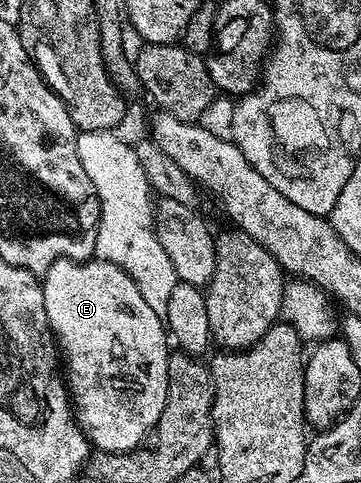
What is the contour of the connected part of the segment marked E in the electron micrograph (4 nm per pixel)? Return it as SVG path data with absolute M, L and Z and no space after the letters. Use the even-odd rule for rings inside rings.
M59 259L54 266L49 269L44 276L42 276L42 286L44 288L44 300L46 301L46 317L48 318L48 326L51 327L53 336L58 344L59 350L62 352L62 367L66 372L66 386L68 388L68 393L70 396L70 402L76 412L76 422L80 424L82 430L84 430L84 435L87 437L89 444L96 451L135 451L141 446L140 443L144 439L144 434L148 430L155 428L160 421L160 414L164 406L168 404L170 398L170 392L168 389L168 357L170 354L170 348L168 348L168 343L170 344L170 335L166 330L165 320L158 317L158 313L154 313L154 309L150 309L150 305L146 305L146 300L142 298L142 293L138 293L138 285L134 285L134 281L129 277L128 274L124 272L118 265L113 263L106 263L103 261L77 261L75 259Z

